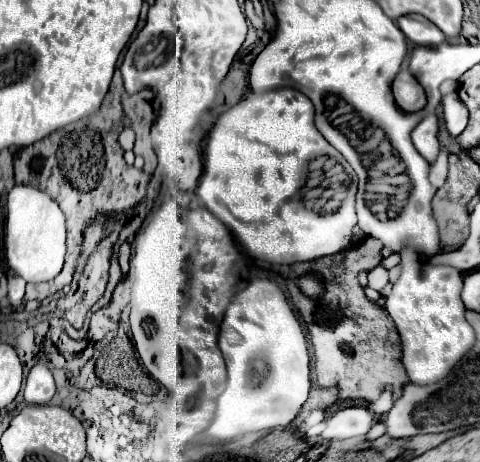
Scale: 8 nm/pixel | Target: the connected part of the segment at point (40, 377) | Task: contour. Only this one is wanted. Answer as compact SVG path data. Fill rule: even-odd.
M35 364L29 370L23 394L25 394L27 404L47 404L53 398L55 382L53 382L53 374L49 372L47 366Z

